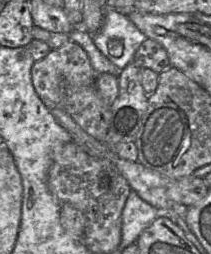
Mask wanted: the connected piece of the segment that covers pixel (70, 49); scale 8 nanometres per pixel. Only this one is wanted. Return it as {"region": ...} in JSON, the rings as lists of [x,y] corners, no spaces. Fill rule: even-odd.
{"region":[[[71,40],[60,48],[51,49],[45,58],[34,62],[31,76],[36,93],[50,111],[54,109],[65,111],[66,98],[81,88],[95,85],[97,77],[87,53]]]}

